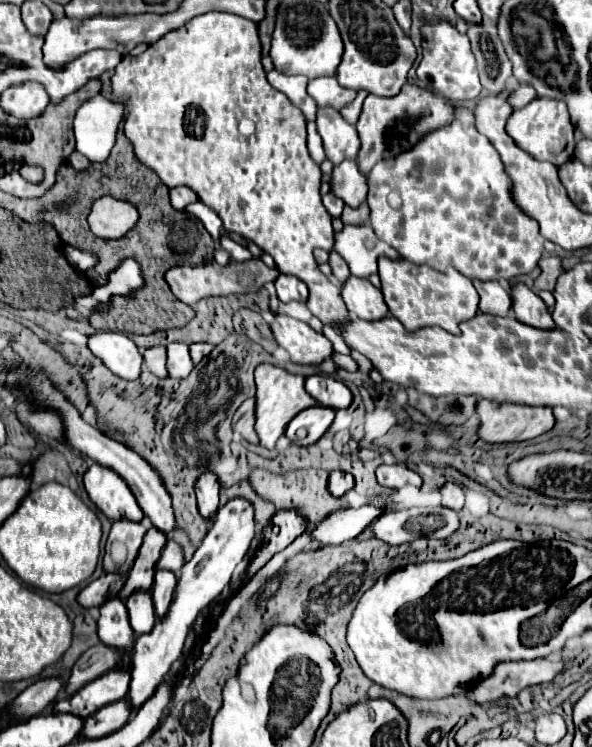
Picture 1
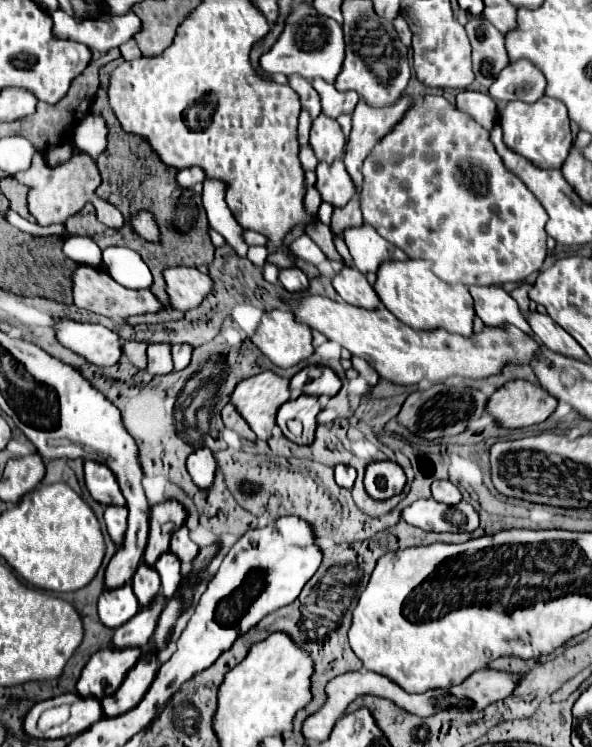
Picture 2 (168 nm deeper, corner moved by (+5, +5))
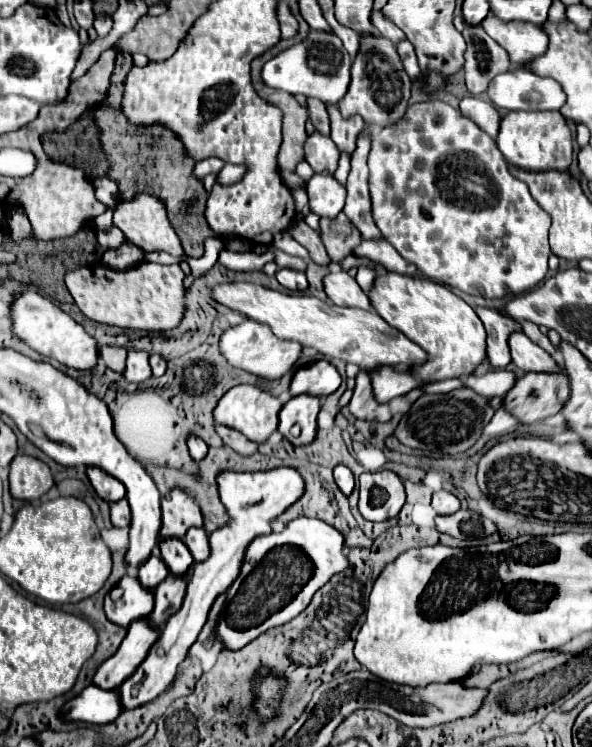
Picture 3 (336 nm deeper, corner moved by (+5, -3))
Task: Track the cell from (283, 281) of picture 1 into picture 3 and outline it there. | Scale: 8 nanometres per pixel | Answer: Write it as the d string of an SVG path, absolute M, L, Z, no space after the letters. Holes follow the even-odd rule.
M279 270L275 274L275 278L279 280L279 284L287 290L295 290L295 292L305 292L307 290L307 278L305 278L305 272L297 272L297 270Z

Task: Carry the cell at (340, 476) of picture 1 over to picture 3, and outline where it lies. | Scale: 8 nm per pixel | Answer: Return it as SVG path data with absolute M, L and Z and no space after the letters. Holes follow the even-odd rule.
M337 466L333 470L333 474L335 474L335 482L337 482L339 490L345 496L351 496L351 492L353 492L353 474L351 474L351 470L347 466Z

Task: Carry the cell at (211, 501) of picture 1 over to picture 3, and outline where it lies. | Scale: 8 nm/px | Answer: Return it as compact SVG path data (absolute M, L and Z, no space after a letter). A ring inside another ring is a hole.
M189 436L187 446L189 446L191 458L193 458L195 462L201 462L201 460L207 456L207 444L205 444L201 438L197 438L197 436Z

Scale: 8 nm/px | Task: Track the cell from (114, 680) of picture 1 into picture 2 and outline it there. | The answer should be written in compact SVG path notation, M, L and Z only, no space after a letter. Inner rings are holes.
M115 646L101 648L85 664L81 678L77 682L77 692L83 696L97 696L97 698L105 698L107 694L115 694L115 690L121 686L125 674L135 666L135 662L139 660L141 654L143 654L143 650L139 650L139 648L115 648Z

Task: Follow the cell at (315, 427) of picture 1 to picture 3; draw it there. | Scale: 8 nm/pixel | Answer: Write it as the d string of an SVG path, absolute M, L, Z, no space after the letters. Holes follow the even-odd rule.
M301 394L291 398L281 414L279 414L279 432L293 444L293 446L305 446L315 440L315 430L317 430L317 414L319 414L321 402L317 396ZM299 424L301 426L301 436L293 438L289 434L291 426Z

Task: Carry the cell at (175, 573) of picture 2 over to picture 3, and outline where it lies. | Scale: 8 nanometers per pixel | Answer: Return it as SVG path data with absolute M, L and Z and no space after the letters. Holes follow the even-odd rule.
M179 538L161 540L159 550L161 550L163 562L167 564L167 568L173 576L185 576L189 572L191 564L193 564L193 558L187 552L187 546Z

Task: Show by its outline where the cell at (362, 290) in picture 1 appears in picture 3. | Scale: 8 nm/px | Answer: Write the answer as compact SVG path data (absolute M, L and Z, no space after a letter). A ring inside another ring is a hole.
M331 272L323 280L325 292L331 298L333 304L337 306L353 306L353 308L363 308L363 310L373 310L371 300L367 294L361 290L355 278L351 278L347 272Z

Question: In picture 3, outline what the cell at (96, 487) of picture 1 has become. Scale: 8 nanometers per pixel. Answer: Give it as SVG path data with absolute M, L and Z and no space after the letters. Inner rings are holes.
M87 468L87 476L101 500L113 504L113 502L119 502L125 498L125 486L117 478L109 476L107 472L103 472L99 468Z

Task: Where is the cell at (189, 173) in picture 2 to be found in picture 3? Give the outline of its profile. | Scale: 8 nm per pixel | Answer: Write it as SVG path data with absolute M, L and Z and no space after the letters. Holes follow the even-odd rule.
M207 158L207 160L201 160L195 164L193 174L195 174L195 178L203 180L209 174L217 174L221 168L223 168L223 162L219 158Z

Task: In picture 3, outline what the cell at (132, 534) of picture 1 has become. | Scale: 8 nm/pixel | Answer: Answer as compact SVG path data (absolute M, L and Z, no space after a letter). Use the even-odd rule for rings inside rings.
M119 500L119 502L111 504L111 524L115 528L129 526L129 520L131 520L131 512L129 512L127 500Z

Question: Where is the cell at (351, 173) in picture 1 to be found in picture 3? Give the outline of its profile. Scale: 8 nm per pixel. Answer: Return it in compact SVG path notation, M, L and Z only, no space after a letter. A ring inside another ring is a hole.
M315 174L307 182L311 212L323 218L335 218L345 206L345 186L333 174Z

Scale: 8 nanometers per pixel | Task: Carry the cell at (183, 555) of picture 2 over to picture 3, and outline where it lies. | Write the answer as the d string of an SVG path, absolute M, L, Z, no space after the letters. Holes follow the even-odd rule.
M191 528L183 536L183 544L189 548L195 562L203 562L209 556L209 536L203 528Z

